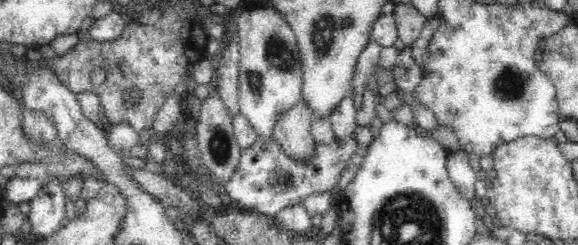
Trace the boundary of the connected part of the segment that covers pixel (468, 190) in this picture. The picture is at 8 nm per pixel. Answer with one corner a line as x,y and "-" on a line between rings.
457,149
450,151
446,159
446,167
451,181
457,191
466,200
476,198
475,184
477,181
476,171
468,162
469,156

